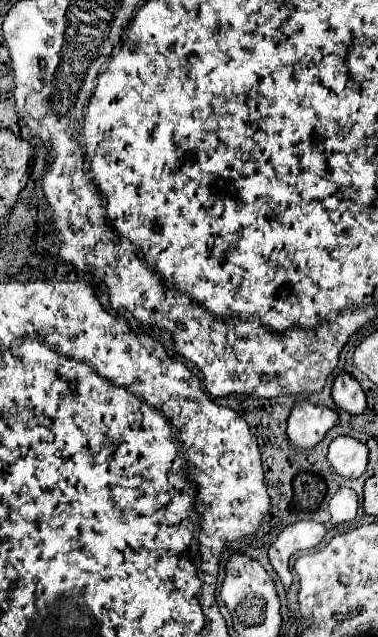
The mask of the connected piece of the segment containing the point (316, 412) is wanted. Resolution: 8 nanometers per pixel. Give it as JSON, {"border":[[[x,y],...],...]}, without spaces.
{"border":[[[300,400],[294,404],[288,418],[288,438],[294,446],[306,450],[316,446],[336,424],[338,414],[332,408]]]}

